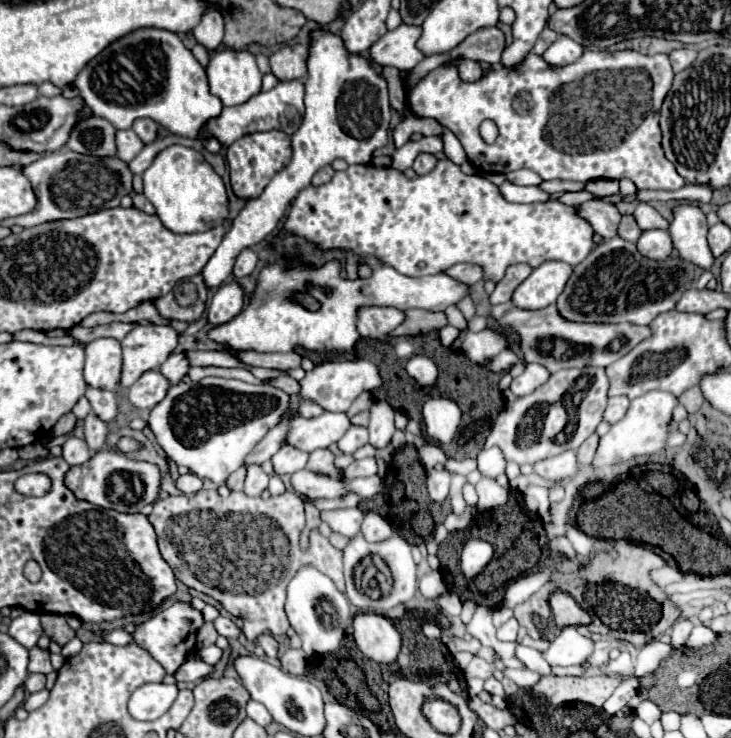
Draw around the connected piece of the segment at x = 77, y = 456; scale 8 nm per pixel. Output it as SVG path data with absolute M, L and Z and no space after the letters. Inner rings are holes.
M71 436L65 444L63 444L63 458L67 464L71 466L77 466L77 464L83 464L91 458L91 452L85 444L83 438L77 438L77 436Z

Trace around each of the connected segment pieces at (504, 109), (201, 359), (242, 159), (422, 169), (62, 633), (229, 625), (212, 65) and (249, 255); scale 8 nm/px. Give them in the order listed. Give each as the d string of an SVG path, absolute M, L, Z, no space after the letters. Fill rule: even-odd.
M585 50L583 56L573 62L573 64L567 64L567 66L551 66L547 64L541 56L537 54L529 54L523 62L519 62L517 66L513 68L499 68L499 70L491 70L487 72L481 80L477 82L463 82L457 74L457 68L453 64L443 64L441 68L435 68L433 72L429 72L425 78L421 78L419 82L411 84L409 82L409 70L403 70L401 72L401 82L403 82L403 88L407 92L407 106L409 106L409 112L419 116L419 118L433 118L437 120L441 126L449 128L457 138L459 142L463 144L465 148L465 154L469 158L469 162L483 174L493 174L493 172L499 172L499 174L509 174L513 170L519 170L519 168L529 168L533 172L537 172L543 180L575 180L575 182L587 182L587 180L597 180L597 178L613 178L613 180L621 180L621 178L629 178L637 190L679 190L685 182L683 178L677 174L675 166L663 156L663 148L661 148L661 130L659 130L659 108L661 108L661 102L665 98L665 94L669 92L671 88L671 82L673 82L673 70L671 70L671 62L669 62L669 56L667 54L655 54L655 56L643 56L635 50L623 50L623 52L605 52L605 50ZM517 94L529 94L529 104L531 108L527 112L519 112L515 110L515 98ZM483 120L493 120L499 128L499 136L497 140L489 146L483 142L483 138L479 136L479 124Z
M193 350L187 352L191 366L223 366L223 368L233 368L239 366L239 360L231 358L227 352L203 352L203 350Z
M269 130L269 132L245 134L241 140L233 142L227 148L225 156L227 156L227 164L229 164L233 194L243 200L255 200L261 196L263 188L271 182L271 178L291 162L293 148L291 148L289 135L281 130Z
M421 154L421 156L417 156L413 170L417 174L429 174L435 168L435 164L437 164L437 158L433 154Z
M41 614L41 624L43 624L43 630L49 638L53 638L59 646L67 644L73 636L75 636L75 630L67 624L65 616L61 614Z
M219 616L215 622L215 630L221 634L221 636L225 636L225 638L237 638L241 632L239 632L239 628L229 620L229 618L223 618L223 616Z
M225 48L225 50L211 52L209 64L207 64L207 80L209 80L211 94L215 94L223 102L223 106L243 104L245 100L249 100L261 90L261 72L257 68L255 56L247 50Z
M245 248L239 252L239 256L235 258L235 266L233 266L233 274L235 278L243 278L249 276L257 266L257 254L251 248Z

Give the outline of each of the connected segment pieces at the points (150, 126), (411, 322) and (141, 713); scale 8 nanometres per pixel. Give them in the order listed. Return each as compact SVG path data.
M137 118L137 120L133 122L133 130L137 132L137 136L139 136L145 144L151 144L151 142L155 140L157 128L159 128L159 124L157 124L155 120L151 120L151 118Z
M409 310L405 312L405 320L391 330L391 336L417 336L431 330L439 330L447 324L443 312L425 312L425 310Z
M143 684L129 700L129 714L135 720L157 720L173 706L177 694L179 688L175 684Z

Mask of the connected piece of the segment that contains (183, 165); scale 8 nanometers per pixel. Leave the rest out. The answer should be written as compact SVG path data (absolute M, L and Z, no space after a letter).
M167 146L143 172L143 192L155 206L155 214L171 232L205 232L227 218L227 190L221 176L205 162L199 150L187 146Z

